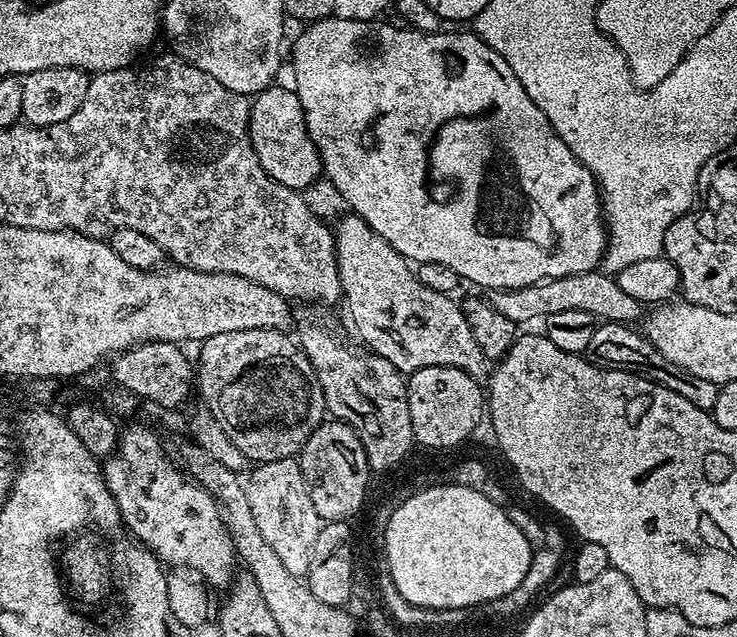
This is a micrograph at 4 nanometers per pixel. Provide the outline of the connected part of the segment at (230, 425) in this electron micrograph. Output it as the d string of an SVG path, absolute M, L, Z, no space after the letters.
M230 330L230 334L214 334L199 345L198 396L200 392L203 407L218 418L218 426L226 430L226 438L256 464L299 457L310 434L326 419L318 374L299 343L288 335L287 331L278 330Z

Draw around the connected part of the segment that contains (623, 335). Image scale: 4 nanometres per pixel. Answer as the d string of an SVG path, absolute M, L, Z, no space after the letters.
M601 323L594 330L594 338L590 338L586 356L600 368L617 368L623 372L634 372L637 376L645 376L648 380L658 382L666 386L666 390L682 394L682 398L694 402L694 406L698 406L704 412L711 412L718 398L719 384L710 382L706 378L698 378L698 374L690 374L690 370L682 370L682 366L674 366L674 362L668 362L646 339L643 331L626 324Z

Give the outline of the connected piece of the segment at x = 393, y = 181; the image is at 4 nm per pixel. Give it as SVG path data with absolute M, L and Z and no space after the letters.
M330 17L326 20L315 20L304 28L306 29L305 32L297 38L296 45L292 48L293 82L291 81L291 83L294 85L296 97L302 102L302 110L306 118L306 130L314 142L317 154L320 155L320 166L323 175L326 177L326 180L328 176L333 190L352 207L349 209L355 215L361 216L382 238L386 238L386 242L390 242L390 246L394 246L394 250L398 250L405 260L415 262L416 264L421 264L422 262L442 262L442 266L450 266L450 270L457 272L461 281L468 283L469 280L470 283L484 288L483 290L521 288L522 286L537 284L543 280L562 278L566 274L582 274L583 272L593 271L604 259L604 245L606 243L606 221L602 215L600 186L597 184L594 174L590 174L588 167L578 163L574 158L570 146L566 146L566 142L562 142L562 138L558 138L558 134L554 130L554 126L550 126L546 114L542 114L542 110L538 110L538 106L534 106L534 98L530 98L530 94L526 94L526 86L522 86L522 82L518 82L518 74L514 74L514 70L510 70L506 58L502 58L493 48L486 46L486 42L481 40L475 31L472 30L468 30L468 32L447 32L447 30L415 32L413 28L407 26L397 26L395 23L393 23L394 25L380 23L382 22L377 22L376 20L350 21L346 18L336 17Z

